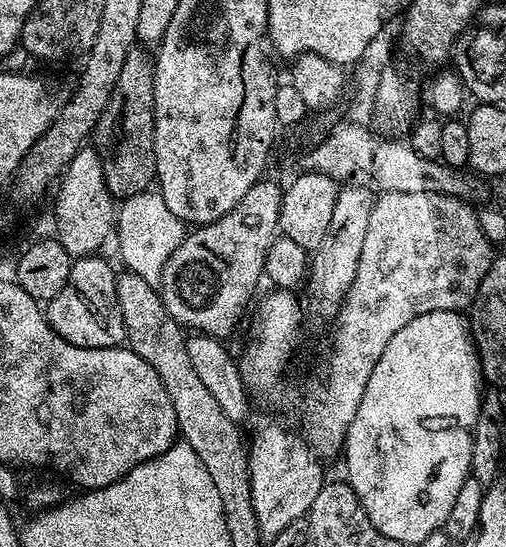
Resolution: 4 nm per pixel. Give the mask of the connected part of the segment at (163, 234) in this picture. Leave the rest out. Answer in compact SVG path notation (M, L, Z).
M146 190L139 195L126 197L118 207L115 218L115 242L117 240L119 244L119 252L125 264L123 266L139 275L148 284L155 286L160 283L163 266L186 235L184 221L171 213L161 194L155 190Z

